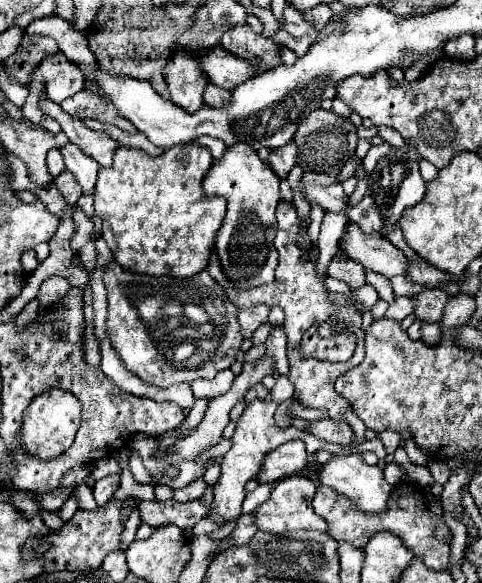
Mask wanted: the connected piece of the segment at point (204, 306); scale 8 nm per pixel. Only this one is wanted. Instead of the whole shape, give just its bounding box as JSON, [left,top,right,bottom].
[103,261,243,387]

